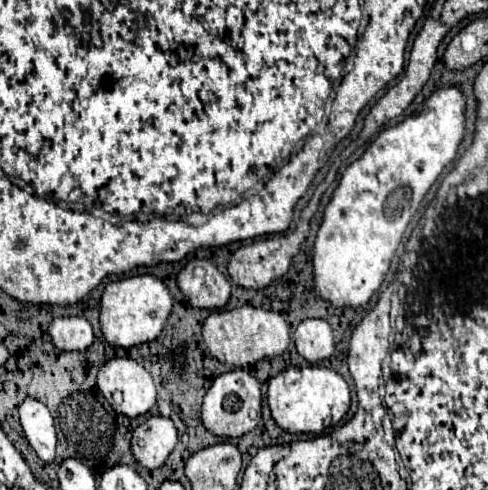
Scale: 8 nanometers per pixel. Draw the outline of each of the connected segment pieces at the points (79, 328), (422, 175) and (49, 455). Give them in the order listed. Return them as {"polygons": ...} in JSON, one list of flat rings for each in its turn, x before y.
{"polygons":[[[59,317,49,325,51,341,61,351,85,351,95,335,93,327,85,317]],[[455,85,433,91,433,95,423,103,417,115,411,115,395,127,385,129,363,153,363,157,351,163,341,175,339,187,325,207,323,223,319,227,313,247,315,287,321,297,327,299,331,305,361,307,369,303,375,291,379,291,411,217,417,213,423,197,439,179,443,169,457,157,459,145,467,133,465,101,465,93]],[[27,397,19,405,19,417,23,433,33,447,33,451,45,461,51,463,55,459,55,445,57,445,57,433,55,423,49,413,49,409,35,397]]]}

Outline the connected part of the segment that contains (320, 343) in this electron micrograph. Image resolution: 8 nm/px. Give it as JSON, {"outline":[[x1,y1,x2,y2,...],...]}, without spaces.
{"outline":[[303,319,293,333,297,353,307,361,321,361,333,355,335,337,333,329,323,319]]}

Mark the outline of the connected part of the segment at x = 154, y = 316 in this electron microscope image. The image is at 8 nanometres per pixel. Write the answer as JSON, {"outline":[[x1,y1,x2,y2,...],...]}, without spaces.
{"outline":[[133,275,119,281,113,281,105,287,105,293,101,297,101,331,103,337,115,345,115,347,133,347,141,343,149,343,159,337,163,331,167,317,171,315,173,307,173,295,167,289,167,285,153,277,153,275]]}

